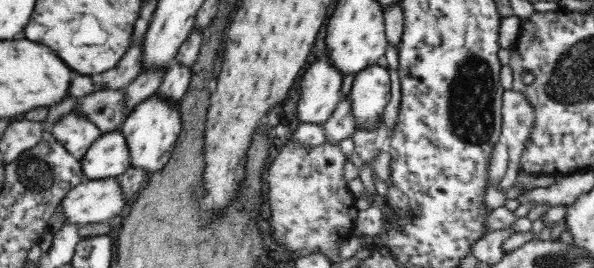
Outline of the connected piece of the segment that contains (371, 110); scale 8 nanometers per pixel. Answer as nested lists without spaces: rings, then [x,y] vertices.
[[[373,64],[353,77],[349,95],[356,130],[372,132],[383,123],[385,107],[391,99],[389,69]]]

